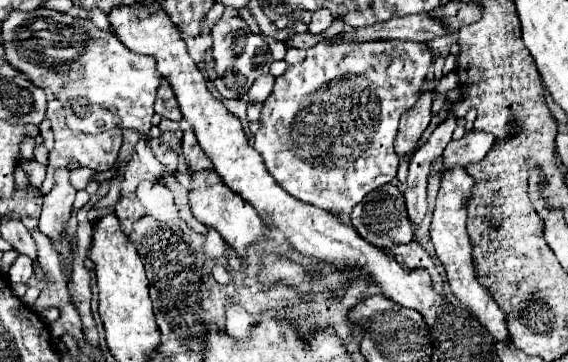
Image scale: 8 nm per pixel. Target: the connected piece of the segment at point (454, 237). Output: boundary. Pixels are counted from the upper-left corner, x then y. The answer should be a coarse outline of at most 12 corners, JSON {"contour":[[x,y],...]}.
{"contour":[[464,166],[442,172],[432,244],[454,296],[496,340],[502,310],[474,276]]}

